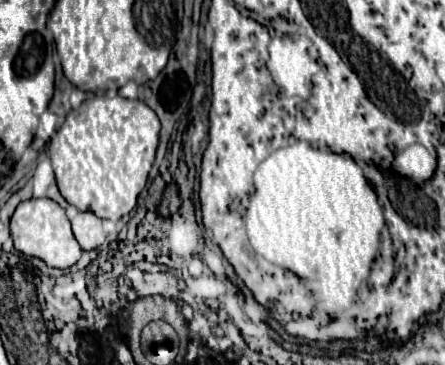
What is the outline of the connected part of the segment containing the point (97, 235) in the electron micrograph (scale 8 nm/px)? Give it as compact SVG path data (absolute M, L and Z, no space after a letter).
M71 211L69 213L77 213L71 223L73 223L73 233L79 241L79 245L87 251L99 247L103 241L105 241L105 231L103 231L103 225L101 225L101 219L97 215L93 215L91 211Z

